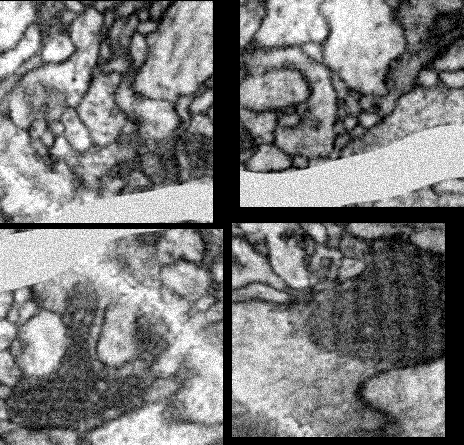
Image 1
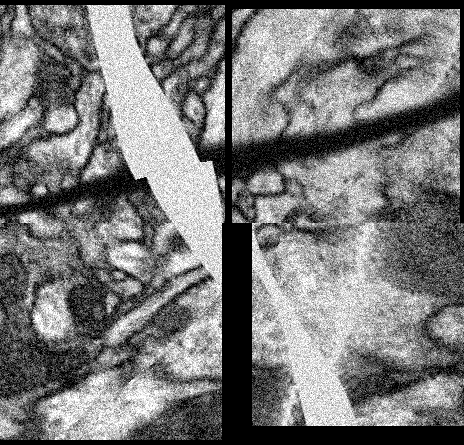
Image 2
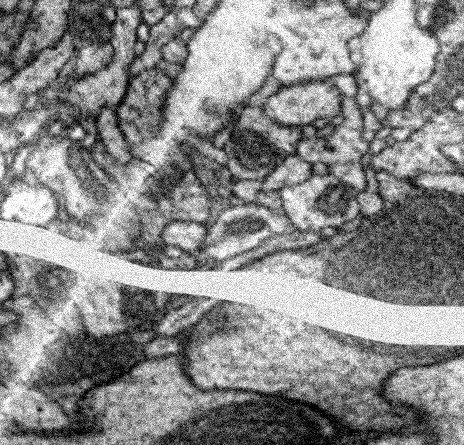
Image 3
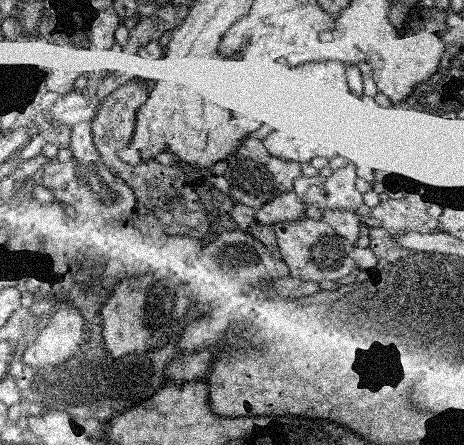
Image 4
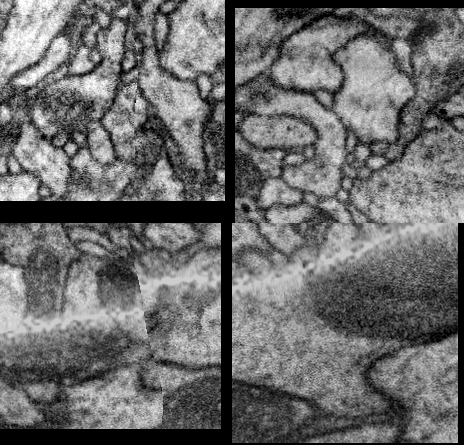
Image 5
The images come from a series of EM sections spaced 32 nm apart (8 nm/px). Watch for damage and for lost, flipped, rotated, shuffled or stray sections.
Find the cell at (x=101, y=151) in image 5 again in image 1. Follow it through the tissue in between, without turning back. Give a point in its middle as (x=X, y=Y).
(x=76, y=132)

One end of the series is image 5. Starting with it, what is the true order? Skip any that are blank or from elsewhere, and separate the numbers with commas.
5, 1, 2, 3, 4

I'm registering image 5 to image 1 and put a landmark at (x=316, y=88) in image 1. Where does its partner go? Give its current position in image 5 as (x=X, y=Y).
(x=326, y=133)

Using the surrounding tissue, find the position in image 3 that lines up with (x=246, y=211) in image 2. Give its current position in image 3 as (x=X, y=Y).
(x=271, y=203)

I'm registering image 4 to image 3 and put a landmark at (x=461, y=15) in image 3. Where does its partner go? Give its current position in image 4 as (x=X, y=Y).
(x=429, y=24)

